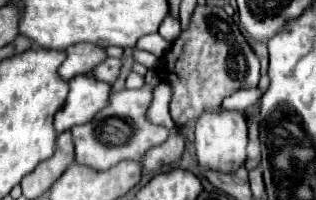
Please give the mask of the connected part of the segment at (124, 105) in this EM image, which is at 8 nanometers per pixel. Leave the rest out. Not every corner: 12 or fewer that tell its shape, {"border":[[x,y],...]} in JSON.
{"border":[[161,83],[113,93],[93,121],[73,127],[77,163],[111,169],[141,161],[171,131],[147,119]]}

